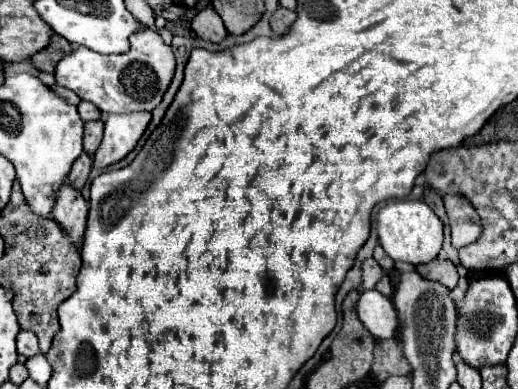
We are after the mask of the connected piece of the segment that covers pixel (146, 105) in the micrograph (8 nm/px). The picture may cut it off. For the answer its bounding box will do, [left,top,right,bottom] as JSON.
[56,29,176,113]

